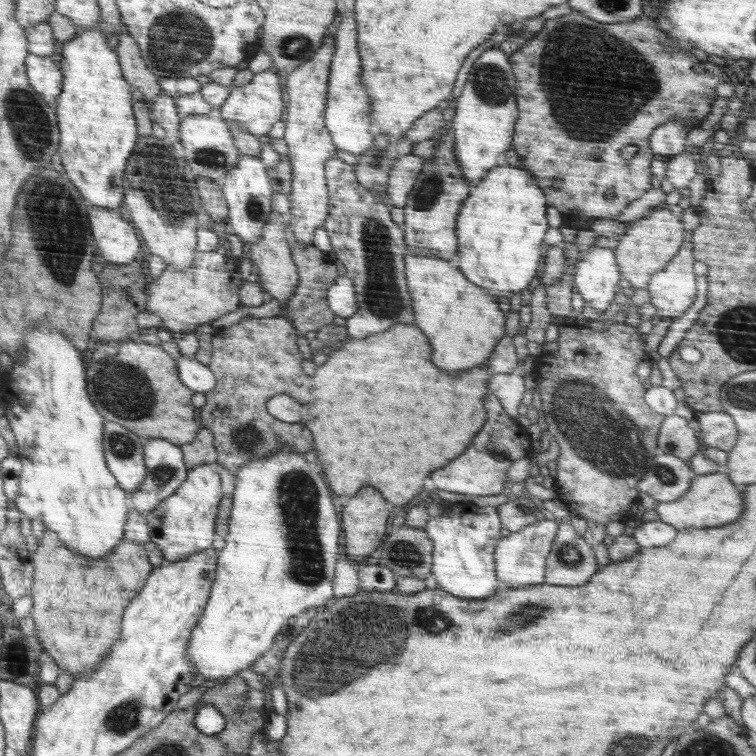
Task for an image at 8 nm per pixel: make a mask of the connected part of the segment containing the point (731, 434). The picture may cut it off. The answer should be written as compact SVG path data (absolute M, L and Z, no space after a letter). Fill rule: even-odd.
M709 411L696 414L699 440L706 446L728 452L739 440L739 432L733 418L724 411Z

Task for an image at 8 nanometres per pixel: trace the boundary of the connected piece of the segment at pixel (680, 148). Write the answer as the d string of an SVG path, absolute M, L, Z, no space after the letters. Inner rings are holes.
M670 121L659 127L650 140L650 151L660 158L669 159L684 153L686 148L686 126L684 121Z

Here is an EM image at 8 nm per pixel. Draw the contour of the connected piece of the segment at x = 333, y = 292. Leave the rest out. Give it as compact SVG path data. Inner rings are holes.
M338 277L327 290L327 305L335 316L350 318L359 309L356 284L352 277Z

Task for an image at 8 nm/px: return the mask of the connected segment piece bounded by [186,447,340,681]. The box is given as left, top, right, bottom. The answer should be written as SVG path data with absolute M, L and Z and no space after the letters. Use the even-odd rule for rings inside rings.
M284 447L281 451L276 451L273 455L250 461L241 466L235 474L235 489L233 491L232 518L229 522L229 531L222 541L220 552L217 558L217 576L213 584L212 595L209 597L209 603L206 604L204 615L198 621L197 627L193 629L193 635L190 637L190 643L186 645L186 656L193 664L198 676L206 677L206 680L216 680L222 677L232 677L242 668L250 668L256 663L274 644L276 634L282 626L288 624L288 620L312 606L322 606L326 600L332 600L336 596L336 580L334 579L334 566L337 566L338 544L340 544L340 522L338 514L332 506L330 500L330 490L326 482L322 480L320 474L316 474L306 458L298 451L291 451Z

